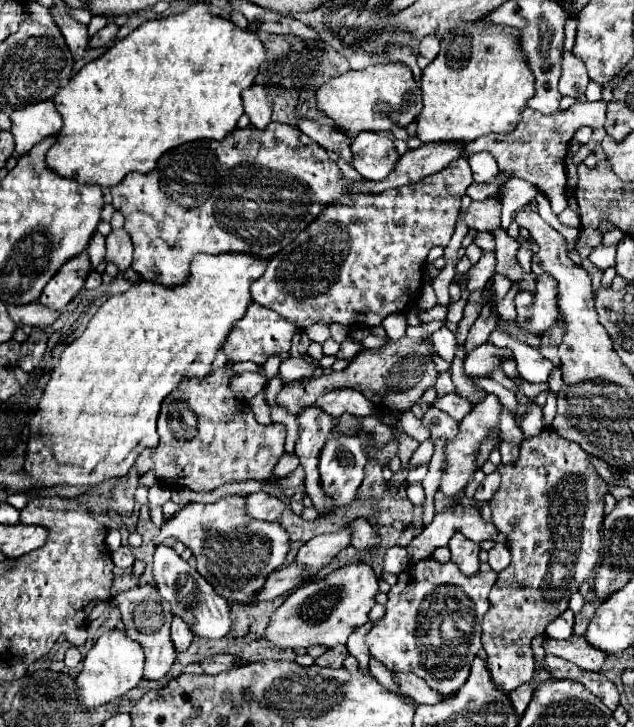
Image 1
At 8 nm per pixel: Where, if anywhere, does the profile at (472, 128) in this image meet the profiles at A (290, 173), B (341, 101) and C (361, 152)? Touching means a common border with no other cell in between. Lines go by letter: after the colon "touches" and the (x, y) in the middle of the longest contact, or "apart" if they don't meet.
A: touches (445, 140)
B: touches (422, 102)
C: apart

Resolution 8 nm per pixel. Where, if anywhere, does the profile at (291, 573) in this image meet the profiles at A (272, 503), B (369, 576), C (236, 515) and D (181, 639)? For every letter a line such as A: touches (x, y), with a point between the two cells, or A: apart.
A: apart
B: touches (292, 590)
C: touches (264, 581)
D: apart

